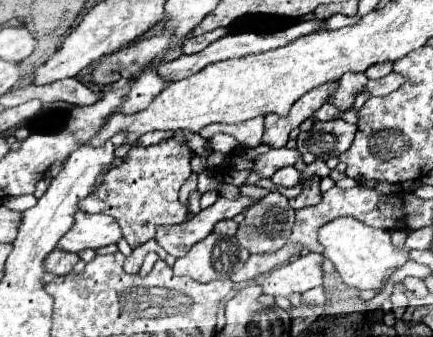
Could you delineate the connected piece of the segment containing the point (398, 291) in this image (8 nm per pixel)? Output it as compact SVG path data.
M399 282L399 284L395 284L395 288L393 288L393 296L391 296L391 302L393 302L393 314L399 318L403 312L405 312L405 308L407 308L407 296L405 296L405 286Z

